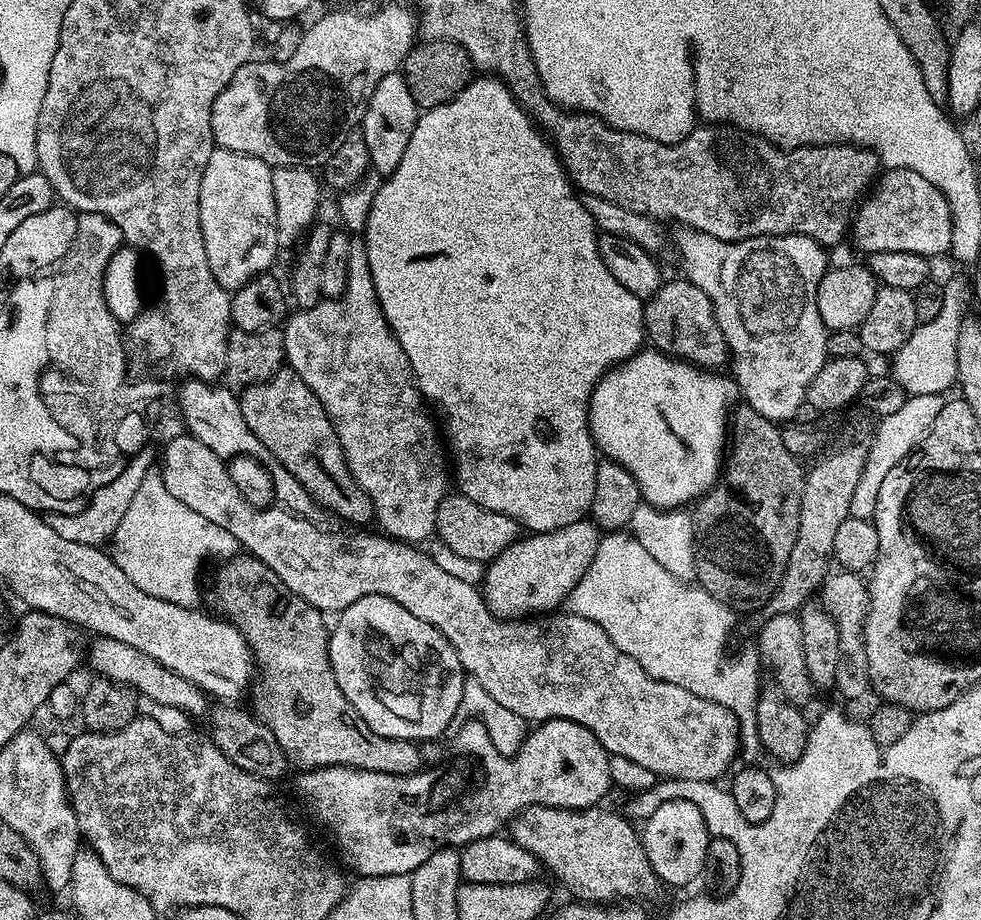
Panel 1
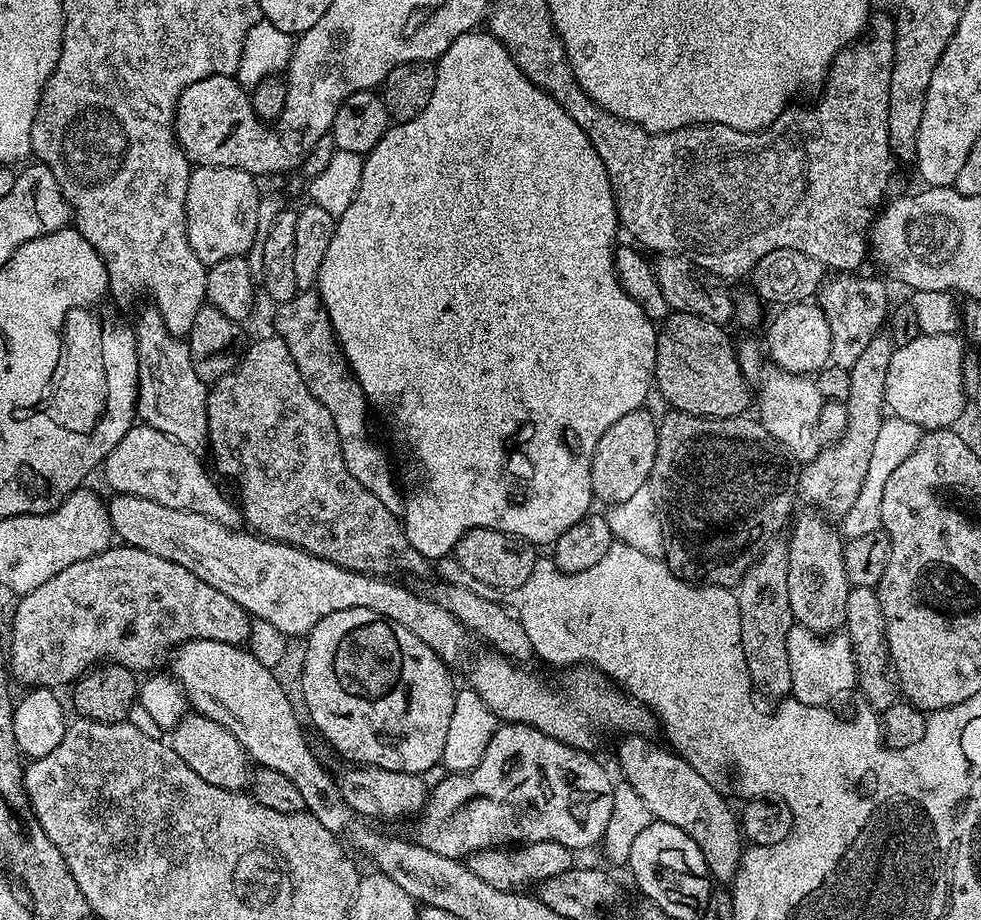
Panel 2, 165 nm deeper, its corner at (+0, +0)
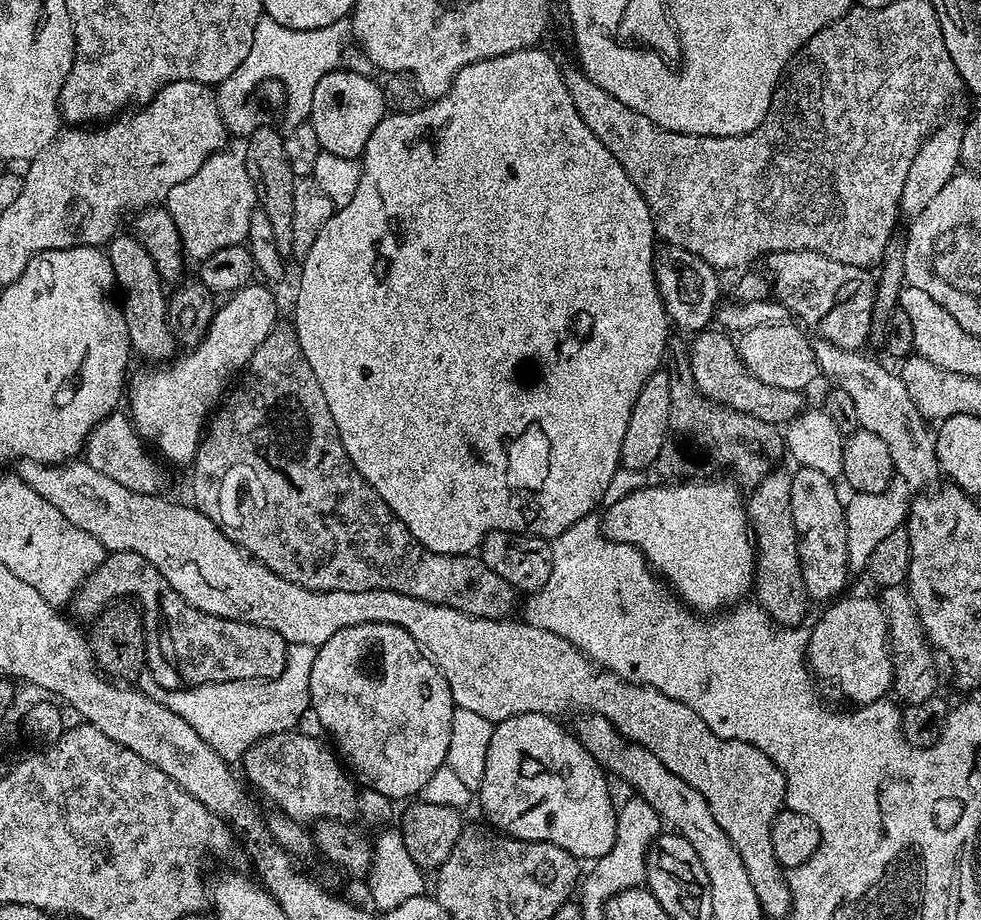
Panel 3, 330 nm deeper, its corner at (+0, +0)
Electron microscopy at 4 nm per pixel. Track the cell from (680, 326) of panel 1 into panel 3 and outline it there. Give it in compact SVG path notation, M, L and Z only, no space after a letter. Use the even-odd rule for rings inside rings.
M715 330L698 331L691 337L688 361L694 374L694 382L698 390L707 400L725 408L733 408L739 412L750 414L754 418L762 418L762 422L770 422L777 426L787 426L795 416L805 411L803 395L794 390L782 390L778 386L770 386L754 374L742 362L739 347L731 335Z

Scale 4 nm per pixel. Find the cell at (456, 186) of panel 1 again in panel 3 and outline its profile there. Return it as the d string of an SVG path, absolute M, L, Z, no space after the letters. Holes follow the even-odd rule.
M537 46L537 47L534 47L534 48L523 48L523 49L522 49L522 50L514 50L514 51L513 51L513 52L511 52L511 53L510 53L510 54L502 54L502 55L501 55L501 56L495 56L495 57L494 57L494 58L486 58L486 59L485 59L485 60L479 60L479 61L478 61L478 62L470 62L470 66L462 66L462 70L458 70L458 74L457 74L457 75L456 75L456 76L455 76L455 77L454 77L454 78L453 78L453 80L452 80L452 84L451 84L451 85L450 85L450 86L449 86L449 90L448 90L448 92L445 92L445 93L443 93L443 95L441 95L441 96L440 96L440 97L439 97L439 98L440 98L440 99L441 99L441 100L436 100L436 101L434 101L434 102L433 102L433 104L428 104L428 103L425 103L425 104L424 104L424 105L423 105L423 106L421 106L421 107L419 107L419 108L415 108L415 109L414 109L414 110L413 110L413 111L412 111L412 112L398 112L398 113L395 113L395 114L388 114L388 115L385 115L385 117L384 117L384 119L382 119L382 120L380 120L380 121L379 121L379 122L378 122L378 126L377 126L377 127L376 127L376 129L375 129L375 130L374 130L374 134L370 134L370 138L369 138L369 139L368 139L368 141L367 141L367 142L366 142L366 146L365 146L365 147L364 147L364 155L363 155L363 157L362 157L362 163L361 163L361 166L360 166L360 181L359 181L359 182L358 182L358 190L354 190L354 198L350 198L350 202L346 202L346 203L345 203L345 204L341 204L341 205L339 205L339 207L337 207L337 208L336 208L336 209L335 209L335 211L333 211L333 214L332 214L332 217L331 217L331 218L329 218L329 219L328 219L328 221L327 221L327 222L326 222L326 226L322 226L322 230L321 230L321 231L320 231L320 233L319 233L319 234L318 234L318 238L314 238L314 246L310 246L310 250L309 250L309 251L308 251L308 253L306 253L306 254L305 254L305 255L304 255L304 257L303 257L303 258L302 258L302 263L301 263L301 264L304 264L304 265L302 265L302 266L301 266L301 268L300 268L300 289L298 289L298 290L297 290L297 292L296 292L296 320L295 320L295 319L294 319L294 327L295 327L295 329L296 329L296 333L297 333L297 334L298 334L298 342L299 342L299 343L300 343L300 346L301 346L301 348L302 348L302 354L306 354L306 362L310 362L310 370L314 370L314 378L318 378L318 386L322 386L322 394L323 394L323 396L324 396L324 397L326 397L326 406L327 406L327 407L328 407L328 409L329 409L329 410L330 410L330 418L331 418L331 419L332 419L332 421L333 421L333 422L334 422L334 426L338 426L338 434L339 434L339 435L340 435L340 437L341 437L341 438L342 438L342 446L343 446L343 447L344 447L344 449L345 449L345 450L346 450L346 454L347 454L347 455L348 455L348 457L349 457L349 458L350 458L350 462L354 462L354 466L355 466L355 467L356 467L356 469L357 469L357 470L358 470L358 474L362 474L362 478L366 478L366 482L370 482L370 486L371 486L371 487L372 487L372 488L373 488L373 489L374 489L374 490L375 490L375 491L376 491L376 492L377 492L377 494L379 494L379 495L380 495L380 497L381 497L381 498L382 498L382 502L386 502L386 506L390 506L390 510L391 510L391 511L392 511L392 512L393 512L393 514L395 514L395 516L396 516L396 517L398 517L398 518L399 518L399 519L400 519L400 520L401 520L401 521L402 521L402 523L404 523L404 525L405 525L405 526L406 526L406 530L410 530L410 534L414 534L414 538L418 538L418 542L422 542L422 546L426 546L426 547L427 547L427 548L429 548L429 549L430 549L430 550L434 550L434 551L435 551L435 552L441 552L441 553L442 553L442 554L450 554L450 555L451 555L451 556L463 556L463 555L465 555L465 554L472 554L472 553L475 553L475 552L476 552L476 551L477 551L477 549L479 549L479 546L480 546L480 543L481 543L481 542L482 542L482 541L484 541L484 537L485 537L485 536L487 536L487 535L488 535L488 533L490 533L490 532L523 532L523 533L525 533L525 534L527 534L527 535L530 535L530 536L543 536L543 537L545 537L545 538L555 538L555 537L556 537L556 536L558 536L558 535L560 535L560 534L562 534L562 532L563 532L563 531L566 531L566 530L569 530L569 529L570 529L570 526L574 526L574 522L578 522L578 518L586 518L586 517L587 517L587 516L591 516L591 515L593 515L593 513L595 513L595 512L596 512L596 511L597 511L597 509L599 509L599 508L600 508L600 507L601 507L601 504L602 504L602 503L601 503L601 500L602 500L602 498L603 498L603 495L604 495L604 494L606 494L606 488L607 488L607 487L608 487L608 485L610 485L610 480L611 480L611 479L612 479L612 478L613 478L613 476L614 476L614 474L615 474L615 472L616 472L616 470L617 470L617 468L619 468L619 467L621 467L621 464L622 464L622 461L621 461L621 459L620 459L620 451L621 451L621 450L622 450L622 438L626 438L626 422L630 422L630 410L634 410L634 402L635 402L635 401L636 401L636 399L637 399L637 398L638 398L638 394L639 394L639 393L640 393L640 391L641 391L641 390L642 390L642 386L643 386L643 385L644 385L644 383L645 383L645 382L647 382L647 380L648 380L648 379L650 379L650 378L651 378L651 376L653 376L653 375L654 375L654 373L656 373L656 371L657 371L657 370L658 370L658 369L659 369L659 368L660 368L660 367L661 367L661 364L662 364L662 361L663 361L663 360L664 360L664 359L665 359L665 356L666 356L666 349L667 349L667 348L668 348L668 347L669 347L669 344L670 344L670 341L668 341L668 328L669 328L669 329L670 329L670 321L669 321L669 316L668 316L668 314L667 314L667 311L666 311L666 309L665 309L665 308L664 308L664 298L663 298L663 297L661 297L661 296L660 296L660 292L659 292L659 286L657 286L657 285L656 285L656 276L655 276L655 266L654 266L654 264L653 264L653 261L654 261L654 260L655 260L655 259L656 259L656 251L657 251L657 249L656 249L656 247L657 247L657 244L658 244L658 237L657 237L657 234L656 234L656 227L655 227L655 226L654 226L654 222L653 222L653 221L652 221L652 215L651 215L651 214L650 214L650 210L649 210L649 209L648 209L648 207L647 207L647 206L646 206L646 202L645 202L645 201L644 201L644 199L643 199L643 198L642 198L642 194L641 194L641 193L640 193L640 192L639 192L639 191L638 191L638 190L637 190L637 188L636 188L636 187L635 187L635 186L634 186L634 182L633 182L633 181L632 181L632 180L631 180L631 178L629 178L629 177L628 177L628 175L627 175L627 174L626 174L626 170L625 170L625 169L624 169L624 167L622 167L622 166L621 166L621 164L620 164L620 163L619 163L619 162L618 162L618 158L614 158L614 154L610 154L610 150L609 150L609 149L608 149L608 147L607 147L607 146L606 146L606 145L605 145L605 144L604 144L604 143L602 143L602 142L601 142L601 140L599 140L599 138L598 138L598 137L596 137L596 135L595 135L595 134L594 134L594 130L590 130L590 126L589 126L589 125L588 125L588 122L587 122L587 119L585 119L585 117L584 117L584 116L583 116L583 115L582 115L582 113L581 113L581 111L580 111L580 109L579 109L579 108L577 108L577 107L576 107L576 103L575 103L575 102L574 102L574 98L573 98L573 97L572 97L572 95L571 95L571 94L570 94L570 90L569 90L569 89L568 89L568 87L567 87L567 86L566 86L566 82L565 82L565 81L564 81L564 78L565 78L565 73L564 73L564 72L563 72L563 71L561 71L561 72L560 72L560 68L559 68L559 66L558 66L558 65L556 65L556 60L555 60L555 58L554 58L554 57L552 57L552 56L551 56L551 54L550 54L550 53L548 53L548 52L543 52L543 50L542 50L542 49L543 49L543 47L540 47L540 46Z

